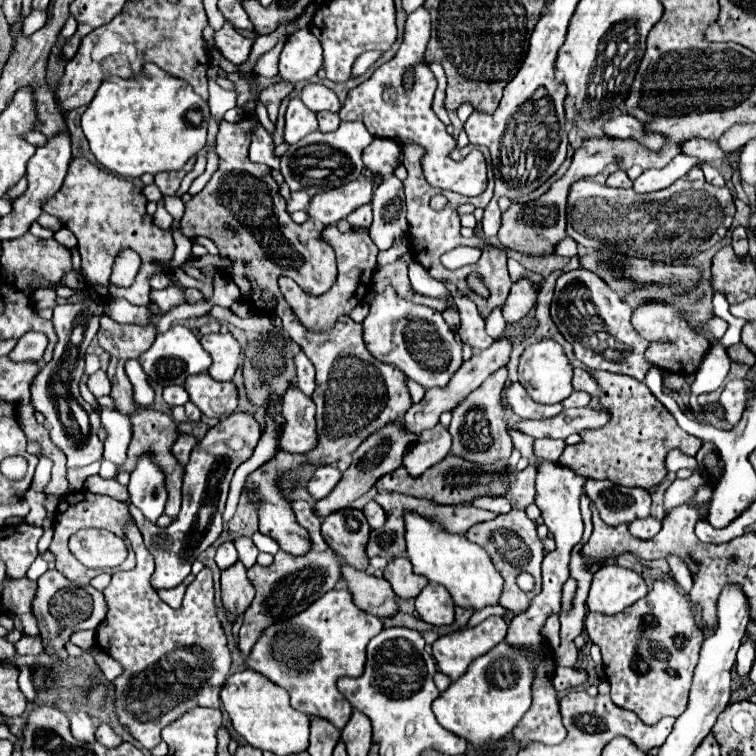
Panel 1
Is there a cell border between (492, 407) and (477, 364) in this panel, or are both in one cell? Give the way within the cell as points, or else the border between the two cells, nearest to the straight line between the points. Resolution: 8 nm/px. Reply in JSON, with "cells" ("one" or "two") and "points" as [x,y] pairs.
{"cells":"two","points":[[452,412],[475,388],[481,386],[491,374],[494,374],[499,368],[506,366]]}

